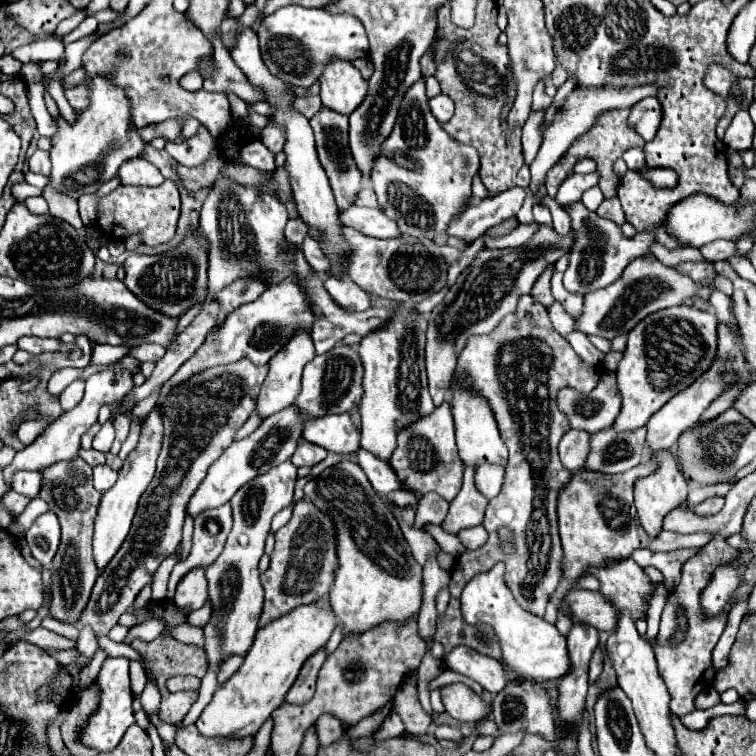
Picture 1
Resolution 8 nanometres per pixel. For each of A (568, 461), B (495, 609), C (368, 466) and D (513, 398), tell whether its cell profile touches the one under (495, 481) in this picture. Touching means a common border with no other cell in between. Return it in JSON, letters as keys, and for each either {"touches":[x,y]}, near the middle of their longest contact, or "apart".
{"A":"apart","B":"apart","C":"apart","D":{"touches":[502,485]}}

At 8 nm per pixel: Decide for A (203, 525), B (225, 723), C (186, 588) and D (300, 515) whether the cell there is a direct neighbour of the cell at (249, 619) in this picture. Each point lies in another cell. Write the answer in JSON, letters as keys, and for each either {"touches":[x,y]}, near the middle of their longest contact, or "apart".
{"A":{"touches":[227,536]},"B":{"touches":[252,643]},"C":{"touches":[207,585]},"D":{"touches":[263,599]}}

